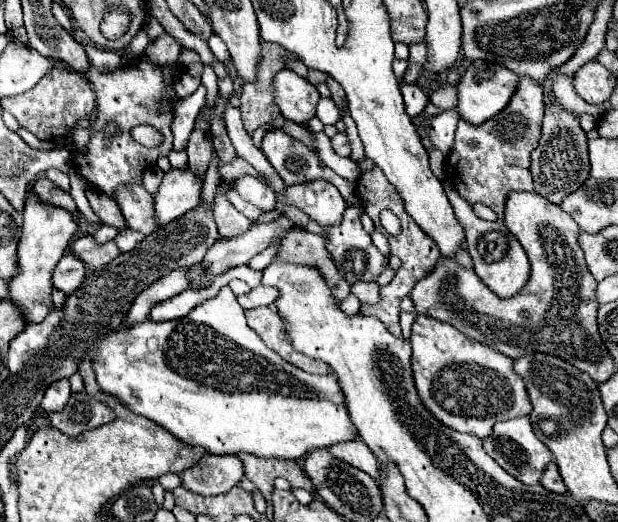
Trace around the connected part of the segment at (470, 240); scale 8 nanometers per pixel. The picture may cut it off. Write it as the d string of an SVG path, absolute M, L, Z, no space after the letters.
M449 180L443 182L443 186L445 186L445 194L447 194L449 202L453 204L455 216L459 218L459 222L465 228L467 250L469 250L469 254L473 258L473 270L475 270L475 274L497 296L501 296L501 298L515 296L523 288L523 284L527 284L527 280L529 280L529 260L527 260L527 254L523 252L523 246L515 240L515 236L507 230L507 226L503 222L487 222L487 220L477 218L473 214L471 204L467 204L455 192L455 188L453 188L453 184Z

